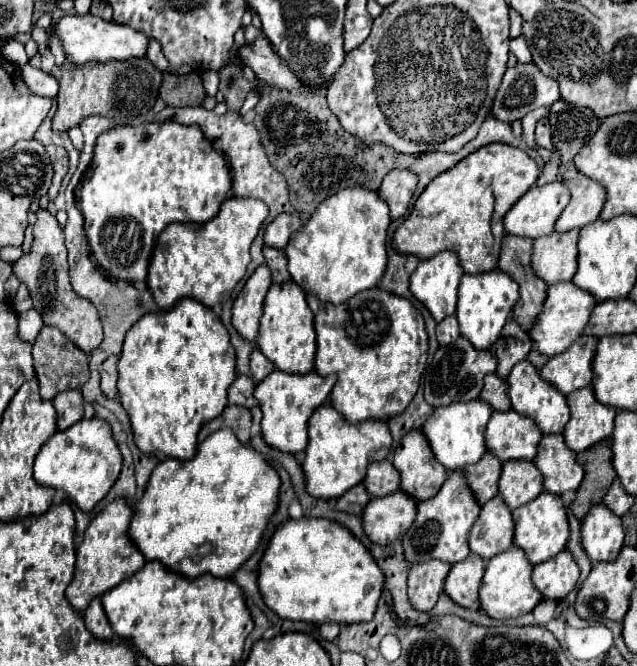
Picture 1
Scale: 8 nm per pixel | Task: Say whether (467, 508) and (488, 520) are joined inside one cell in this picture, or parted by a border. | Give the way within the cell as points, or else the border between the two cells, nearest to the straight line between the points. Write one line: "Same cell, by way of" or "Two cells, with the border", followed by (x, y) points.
Two cells, with the border (472, 552), (469, 547), (469, 535), (473, 525), (475, 525), (475, 521), (479, 518), (482, 506)

